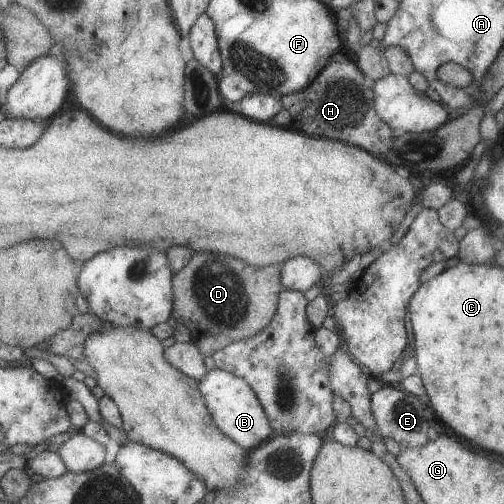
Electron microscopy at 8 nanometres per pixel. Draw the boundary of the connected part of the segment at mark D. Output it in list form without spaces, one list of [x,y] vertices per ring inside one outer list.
[[[198,252],[194,258],[173,274],[173,306],[171,322],[188,327],[203,357],[212,357],[220,348],[232,342],[256,336],[266,328],[276,313],[279,295],[283,290],[283,264],[257,268],[222,254]]]

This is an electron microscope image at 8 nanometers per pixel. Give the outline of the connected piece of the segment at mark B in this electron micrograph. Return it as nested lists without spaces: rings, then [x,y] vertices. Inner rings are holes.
[[[210,370],[198,381],[198,390],[206,402],[206,408],[216,428],[240,448],[253,450],[274,436],[268,416],[262,410],[258,396],[254,396],[254,390],[248,386],[246,380],[224,370]]]

